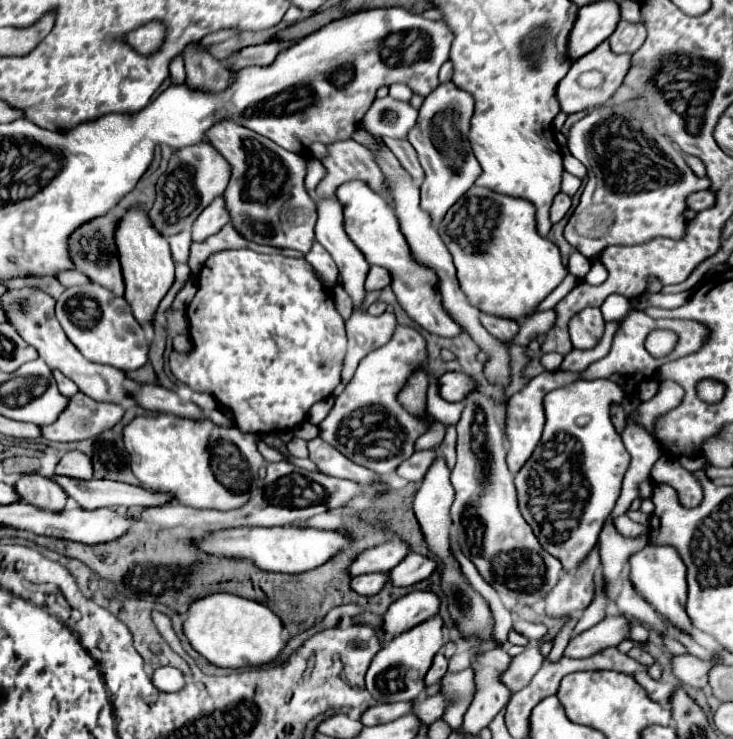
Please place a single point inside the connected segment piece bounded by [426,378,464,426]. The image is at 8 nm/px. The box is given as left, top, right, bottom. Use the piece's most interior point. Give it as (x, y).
(443, 413)

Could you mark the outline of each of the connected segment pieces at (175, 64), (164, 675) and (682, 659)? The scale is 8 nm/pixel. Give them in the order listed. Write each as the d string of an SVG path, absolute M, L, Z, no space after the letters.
M175 57L169 66L170 78L173 84L182 84L185 82L186 72L183 57Z
M170 666L154 670L152 682L154 682L154 686L158 686L158 690L164 690L164 692L178 692L186 686L184 674L180 674L180 670L170 668Z
M686 654L686 656L672 656L670 664L672 664L674 676L682 684L688 684L694 688L704 688L708 684L708 670L712 662L704 662L692 654Z

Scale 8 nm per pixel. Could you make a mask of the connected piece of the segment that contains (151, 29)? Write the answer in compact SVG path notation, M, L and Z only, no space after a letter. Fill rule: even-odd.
M150 22L126 36L126 42L140 54L156 52L162 40L164 40L164 26L160 22Z

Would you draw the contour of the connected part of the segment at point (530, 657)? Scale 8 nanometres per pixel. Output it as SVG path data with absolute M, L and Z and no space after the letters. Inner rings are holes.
M540 646L526 648L520 656L512 658L512 666L510 666L510 668L506 670L506 674L504 674L506 686L508 686L512 692L522 690L522 688L532 680L532 676L540 670L542 662L544 662L544 656L540 654Z

